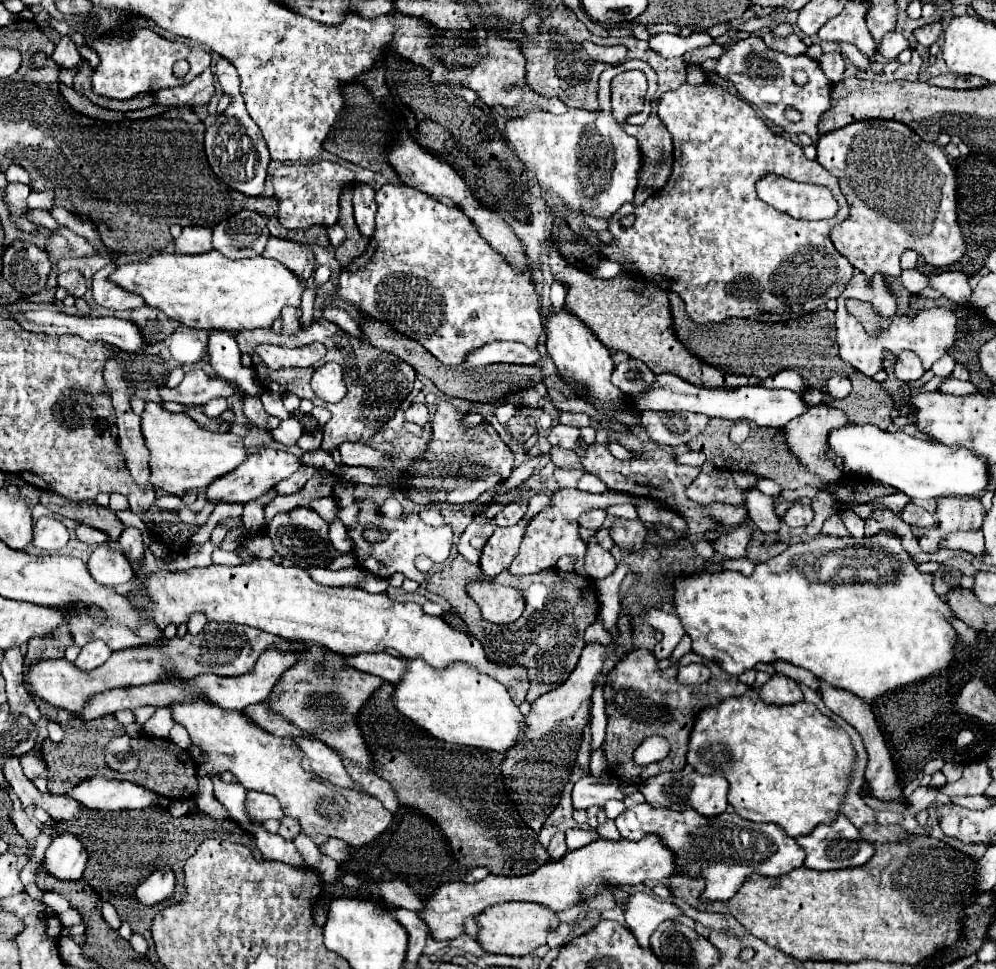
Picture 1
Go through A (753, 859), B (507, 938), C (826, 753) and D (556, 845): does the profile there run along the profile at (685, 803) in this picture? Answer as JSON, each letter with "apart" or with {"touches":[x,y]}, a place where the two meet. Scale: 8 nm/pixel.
{"A":{"touches":[684,811]},"B":"apart","C":{"touches":[718,774]},"D":"apart"}

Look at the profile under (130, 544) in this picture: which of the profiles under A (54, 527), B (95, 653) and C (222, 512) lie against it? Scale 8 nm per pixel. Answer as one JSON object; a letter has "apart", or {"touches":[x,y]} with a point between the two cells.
{"A":"apart","B":"apart","C":"apart"}

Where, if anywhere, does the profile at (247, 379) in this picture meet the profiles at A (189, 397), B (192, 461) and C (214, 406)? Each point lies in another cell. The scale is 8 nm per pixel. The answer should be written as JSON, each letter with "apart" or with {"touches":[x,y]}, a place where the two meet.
{"A":{"touches":[226,380]},"B":"apart","C":"apart"}

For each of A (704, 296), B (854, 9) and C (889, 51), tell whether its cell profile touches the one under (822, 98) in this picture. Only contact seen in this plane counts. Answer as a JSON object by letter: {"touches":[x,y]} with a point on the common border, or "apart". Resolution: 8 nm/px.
{"A":{"touches":[753,107]},"B":"apart","C":"apart"}

